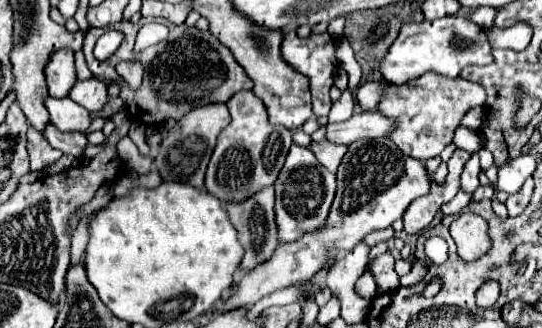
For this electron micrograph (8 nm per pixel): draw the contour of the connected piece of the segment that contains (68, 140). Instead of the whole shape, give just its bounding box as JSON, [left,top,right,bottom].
[45,124,87,158]

